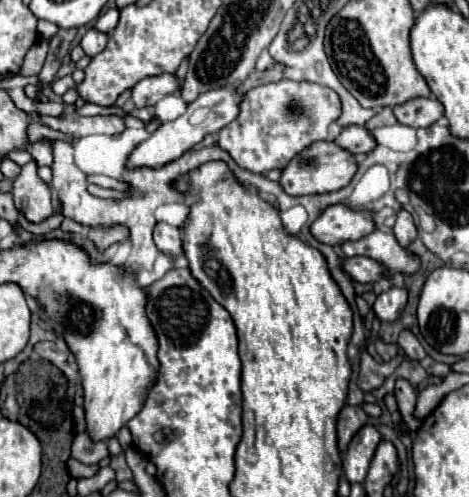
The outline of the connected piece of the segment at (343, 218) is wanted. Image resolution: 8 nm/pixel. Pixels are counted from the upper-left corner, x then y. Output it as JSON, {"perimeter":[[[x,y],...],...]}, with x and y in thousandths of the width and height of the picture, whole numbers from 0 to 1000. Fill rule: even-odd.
{"perimeter":[[[736,412],[697,416],[663,453],[663,469],[676,485],[697,493],[727,493],[736,485],[761,485],[800,465],[800,445],[787,425],[753,425]]]}

